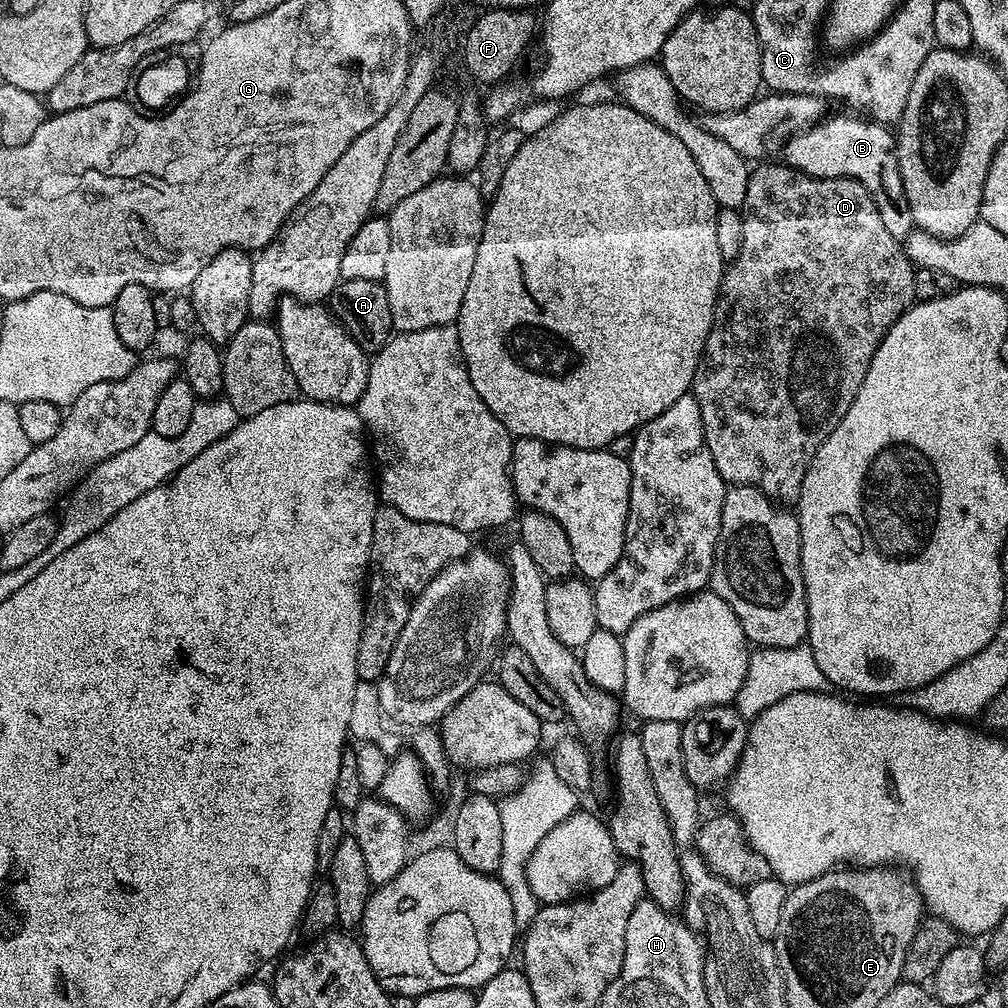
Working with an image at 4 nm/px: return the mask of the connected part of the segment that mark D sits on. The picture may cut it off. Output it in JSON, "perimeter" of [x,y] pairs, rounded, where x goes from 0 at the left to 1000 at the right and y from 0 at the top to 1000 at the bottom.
{"perimeter":[[[758,161],[747,166],[742,176],[738,205],[734,210],[736,248],[732,248],[732,256],[725,258],[719,265],[718,275],[714,278],[714,294],[710,298],[708,319],[704,323],[698,349],[690,364],[685,391],[692,399],[692,407],[696,407],[700,442],[719,481],[743,480],[762,491],[763,496],[786,502],[794,495],[796,478],[815,438],[823,435],[831,419],[835,419],[839,407],[843,407],[875,335],[910,297],[909,266],[898,252],[894,239],[889,238],[883,228],[879,228],[875,212],[871,212],[871,204],[867,204],[867,196],[863,196],[855,181],[845,179],[842,175],[801,175],[791,167],[783,167],[777,161],[766,162],[768,161]]]}

